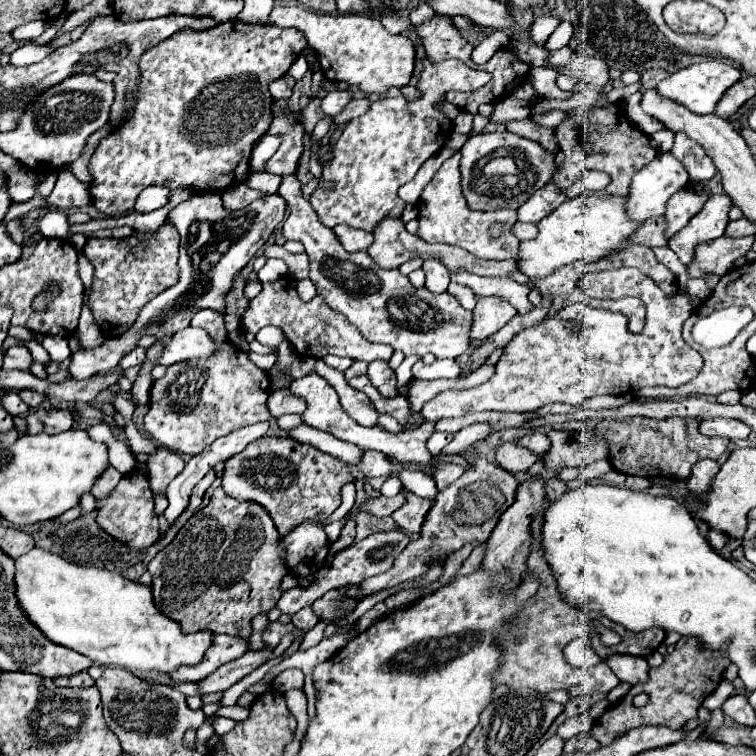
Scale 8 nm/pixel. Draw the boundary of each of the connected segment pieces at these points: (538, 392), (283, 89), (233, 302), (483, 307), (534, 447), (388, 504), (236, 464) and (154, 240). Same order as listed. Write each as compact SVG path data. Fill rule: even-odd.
M635 268L585 274L581 288L587 296L597 298L637 296L647 308L645 330L633 334L627 328L627 318L619 312L593 308L585 302L569 304L541 320L541 324L517 332L503 348L497 370L485 384L467 390L445 390L429 400L421 410L425 420L437 422L441 418L457 418L483 410L529 412L553 402L581 406L591 396L621 396L645 386L677 388L697 376L703 358L681 336L683 322L693 314L693 304L687 294L667 296Z
M285 74L279 80L273 80L269 84L269 92L273 94L275 100L285 100L285 98L291 96L293 86L295 86L295 78L291 78L291 74Z
M239 274L231 292L225 296L227 314L233 314L237 318L243 318L243 312L247 312L247 304L249 304L249 300L243 296L243 286L245 286L245 282L243 282L243 276Z
M479 298L477 306L473 310L473 322L471 322L471 340L485 340L499 328L503 328L511 316L515 316L517 310L499 298Z
M531 432L531 434L523 436L523 438L519 440L519 444L525 446L525 448L529 448L529 450L535 452L535 454L543 454L543 452L549 450L551 440L547 440L547 436L541 434L541 432Z
M401 490L401 492L399 492L397 496L393 496L393 498L385 498L385 496L375 498L373 502L367 502L365 508L369 508L369 512L375 514L375 516L385 518L385 516L391 516L397 508L401 508L401 504L403 504L405 500L407 500L407 490Z
M259 438L243 452L227 460L223 490L235 500L251 500L263 506L275 522L279 534L285 536L289 530L303 524L303 520L325 522L341 504L341 488L347 482L373 476L387 478L401 468L407 468L407 464L395 466L385 454L375 450L365 450L359 464L345 464L343 460L321 452L315 446L295 442L293 438Z
M165 222L157 230L157 234L135 232L127 240L89 238L83 248L83 254L95 266L89 308L103 334L109 334L115 326L131 326L143 304L147 304L159 292L167 290L177 282L179 234L169 222Z

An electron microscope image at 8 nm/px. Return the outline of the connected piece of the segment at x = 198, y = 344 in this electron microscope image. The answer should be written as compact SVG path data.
M185 328L175 332L167 344L163 346L161 356L157 358L157 364L161 366L171 366L181 360L189 358L203 358L211 356L215 352L215 346L209 344L209 336L203 330L197 328Z

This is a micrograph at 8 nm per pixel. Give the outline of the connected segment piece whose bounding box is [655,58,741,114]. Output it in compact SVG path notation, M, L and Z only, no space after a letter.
M703 60L703 62L697 62L697 64L691 64L687 68L681 68L677 70L675 74L667 76L665 80L661 80L655 90L663 96L663 98L669 98L669 100L675 100L677 104L683 104L685 108L689 108L691 112L695 114L711 114L717 106L717 102L721 100L721 96L725 94L725 90L729 86L733 86L737 80L741 78L741 72L729 64L729 62L721 62L721 60Z

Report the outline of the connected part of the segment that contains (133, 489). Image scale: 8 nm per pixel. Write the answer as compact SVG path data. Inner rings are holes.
M133 468L129 474L125 474L109 496L97 500L95 520L107 534L111 534L115 540L123 542L131 550L149 548L151 544L155 544L159 538L159 522L157 514L153 512L153 494L147 474L139 468Z

